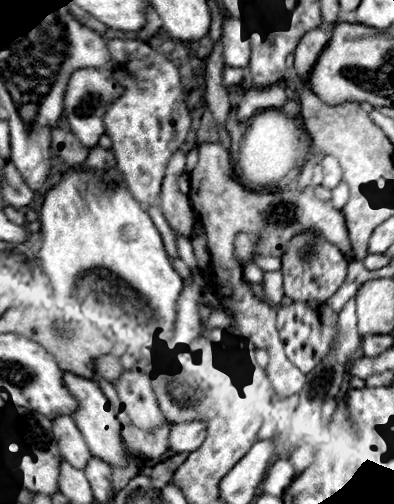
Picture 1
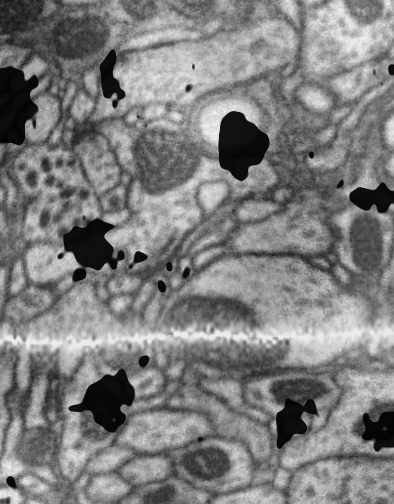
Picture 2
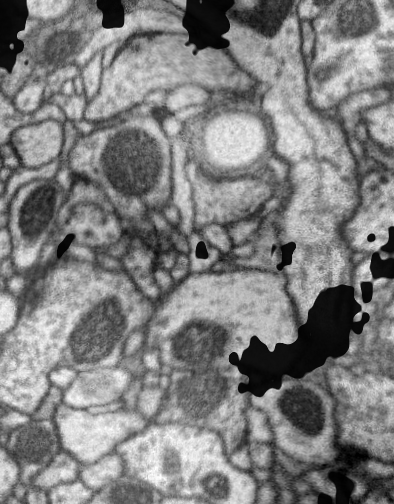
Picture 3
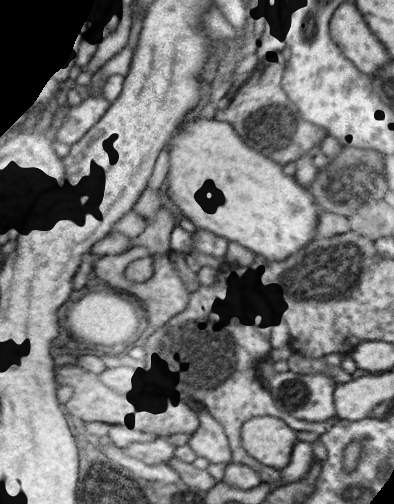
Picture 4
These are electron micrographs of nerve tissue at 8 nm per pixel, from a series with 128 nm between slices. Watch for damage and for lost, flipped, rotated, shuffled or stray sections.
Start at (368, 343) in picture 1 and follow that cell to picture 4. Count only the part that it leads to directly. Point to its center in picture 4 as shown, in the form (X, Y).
(299, 462)

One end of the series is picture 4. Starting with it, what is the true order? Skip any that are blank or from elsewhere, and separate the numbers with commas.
4, 3, 1, 2

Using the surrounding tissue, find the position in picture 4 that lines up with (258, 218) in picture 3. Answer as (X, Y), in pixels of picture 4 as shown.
(122, 246)

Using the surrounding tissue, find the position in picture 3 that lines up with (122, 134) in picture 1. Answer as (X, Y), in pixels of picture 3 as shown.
(346, 242)

